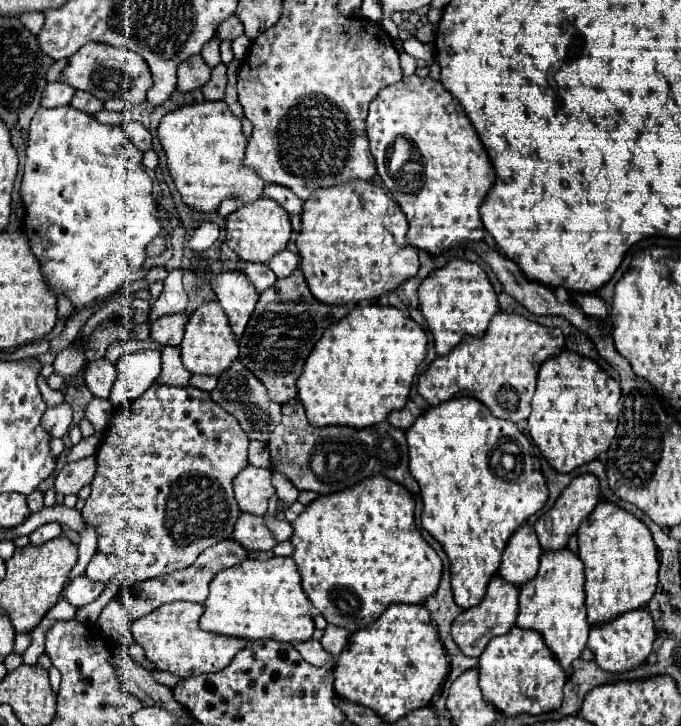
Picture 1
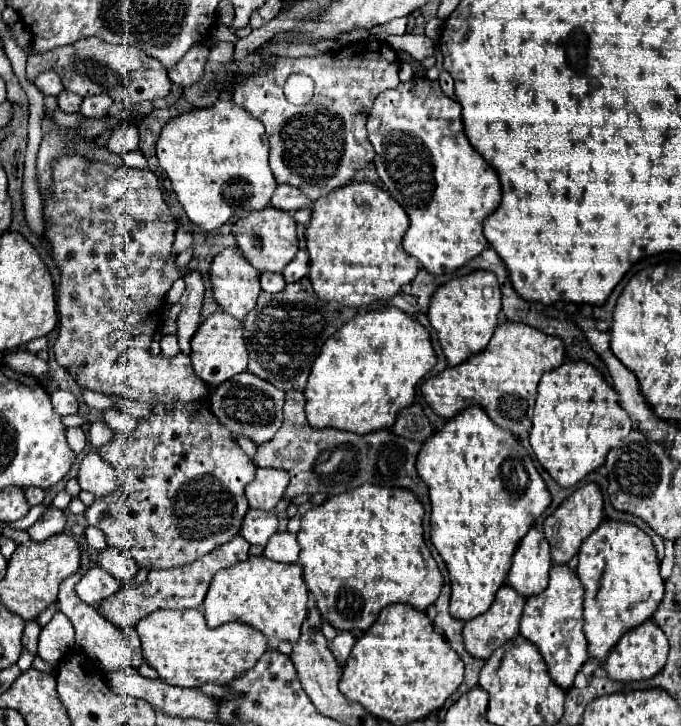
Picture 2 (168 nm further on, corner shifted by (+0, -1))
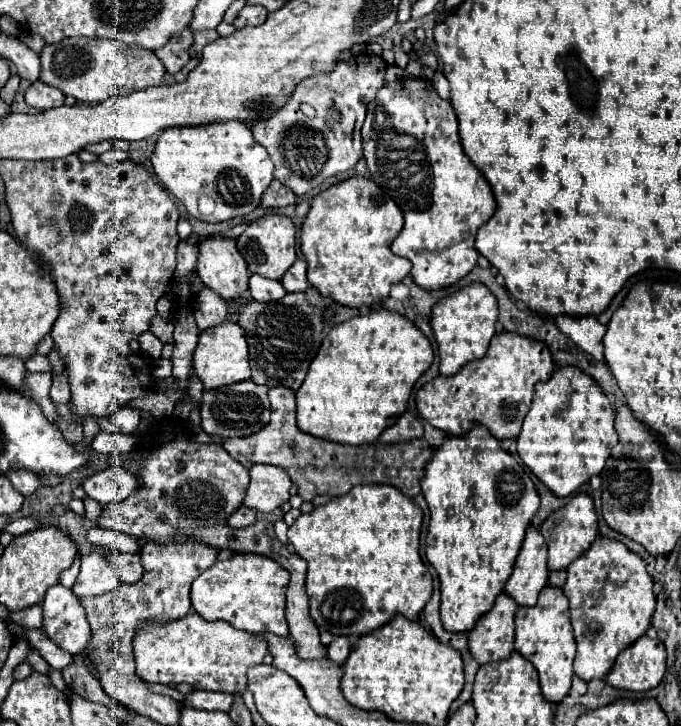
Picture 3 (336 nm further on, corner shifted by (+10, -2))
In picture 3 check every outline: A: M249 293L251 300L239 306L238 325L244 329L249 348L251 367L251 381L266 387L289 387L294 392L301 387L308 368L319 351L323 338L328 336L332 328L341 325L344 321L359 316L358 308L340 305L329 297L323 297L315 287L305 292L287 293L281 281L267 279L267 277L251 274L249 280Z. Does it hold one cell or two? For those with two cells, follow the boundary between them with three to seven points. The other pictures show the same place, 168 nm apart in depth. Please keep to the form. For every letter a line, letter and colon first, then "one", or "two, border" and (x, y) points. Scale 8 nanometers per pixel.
A: two, border (287, 293), (277, 300), (269, 302), (251, 300)

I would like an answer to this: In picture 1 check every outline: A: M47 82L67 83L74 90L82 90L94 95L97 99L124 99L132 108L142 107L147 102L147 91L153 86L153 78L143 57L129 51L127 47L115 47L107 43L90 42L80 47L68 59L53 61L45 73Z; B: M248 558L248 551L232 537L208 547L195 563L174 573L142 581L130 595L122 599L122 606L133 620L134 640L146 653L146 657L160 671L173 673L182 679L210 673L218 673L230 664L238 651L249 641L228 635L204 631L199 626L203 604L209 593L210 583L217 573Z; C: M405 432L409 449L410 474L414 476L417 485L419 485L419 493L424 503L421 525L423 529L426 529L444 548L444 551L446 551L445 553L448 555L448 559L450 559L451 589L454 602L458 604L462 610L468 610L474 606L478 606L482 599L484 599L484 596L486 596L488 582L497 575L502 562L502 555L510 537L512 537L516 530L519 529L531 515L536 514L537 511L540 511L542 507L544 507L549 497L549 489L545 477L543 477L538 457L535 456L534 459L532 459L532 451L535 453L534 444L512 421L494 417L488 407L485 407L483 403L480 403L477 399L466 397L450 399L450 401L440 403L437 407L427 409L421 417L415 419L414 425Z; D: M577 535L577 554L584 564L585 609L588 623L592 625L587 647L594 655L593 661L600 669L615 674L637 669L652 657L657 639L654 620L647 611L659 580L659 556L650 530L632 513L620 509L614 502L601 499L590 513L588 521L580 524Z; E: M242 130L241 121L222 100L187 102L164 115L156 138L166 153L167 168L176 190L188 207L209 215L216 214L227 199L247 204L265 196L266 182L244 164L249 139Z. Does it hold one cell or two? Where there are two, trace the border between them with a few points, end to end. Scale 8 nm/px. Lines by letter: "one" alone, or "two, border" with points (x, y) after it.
A: one
B: two, border (202, 604), (200, 602), (173, 600), (133, 620)
C: one
D: two, border (646, 608), (630, 609), (613, 619), (592, 625)
E: one

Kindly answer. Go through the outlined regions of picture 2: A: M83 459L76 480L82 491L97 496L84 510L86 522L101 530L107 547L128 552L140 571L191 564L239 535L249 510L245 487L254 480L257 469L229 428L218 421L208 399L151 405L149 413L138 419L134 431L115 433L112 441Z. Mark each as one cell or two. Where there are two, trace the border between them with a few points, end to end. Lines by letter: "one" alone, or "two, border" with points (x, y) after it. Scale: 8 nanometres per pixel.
A: two, border (97, 452), (114, 470), (118, 483), (113, 491), (97, 496)

